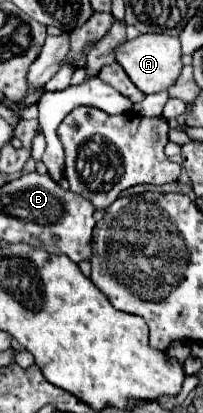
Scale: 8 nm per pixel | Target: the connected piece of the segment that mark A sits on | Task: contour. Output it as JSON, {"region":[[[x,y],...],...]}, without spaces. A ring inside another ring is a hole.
{"region":[[[142,34],[136,40],[128,40],[116,48],[116,62],[124,68],[132,84],[142,94],[158,94],[168,90],[182,70],[182,52],[180,40],[170,38],[168,34]]]}

